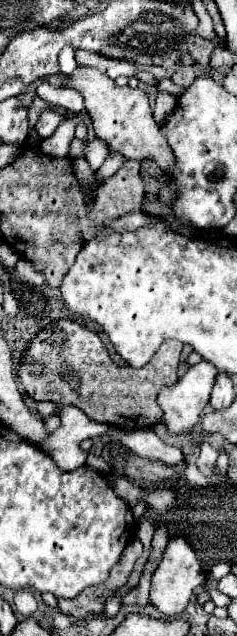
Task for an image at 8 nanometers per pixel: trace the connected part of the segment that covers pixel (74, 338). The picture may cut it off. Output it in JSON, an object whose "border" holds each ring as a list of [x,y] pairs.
{"border":[[[58,319],[42,329],[24,351],[18,367],[18,379],[26,387],[32,401],[52,401],[56,405],[76,405],[90,419],[112,423],[122,429],[138,429],[160,423],[160,407],[156,403],[162,385],[172,385],[178,379],[182,343],[166,341],[156,355],[140,369],[116,365],[102,339],[86,327]]]}

